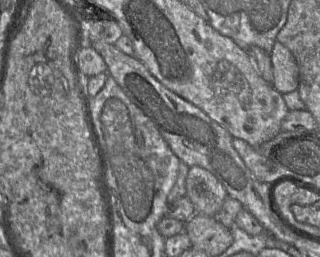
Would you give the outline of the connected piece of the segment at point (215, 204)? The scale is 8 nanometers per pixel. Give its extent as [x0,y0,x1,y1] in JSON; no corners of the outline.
[186,165,228,216]

